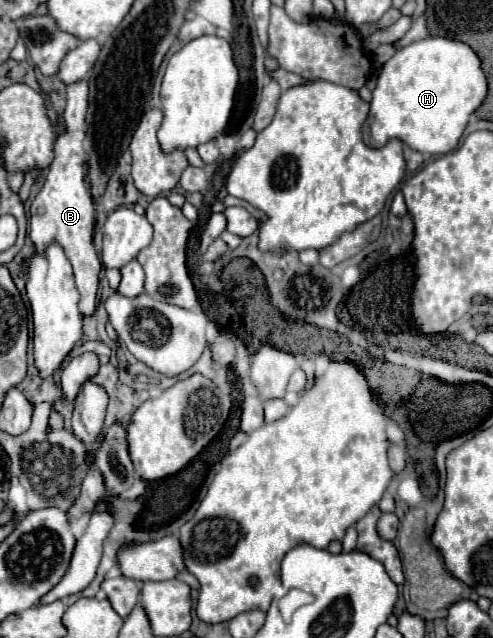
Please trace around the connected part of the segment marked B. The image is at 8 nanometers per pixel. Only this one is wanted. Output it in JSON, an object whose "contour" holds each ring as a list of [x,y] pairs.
{"contour":[[[75,81],[67,85],[67,107],[63,113],[67,131],[57,137],[55,141],[55,159],[49,165],[49,171],[45,175],[43,187],[39,195],[31,203],[31,229],[29,237],[35,243],[37,251],[47,251],[51,243],[59,243],[67,255],[67,259],[73,265],[75,271],[75,283],[81,293],[79,311],[83,317],[95,315],[97,309],[97,289],[99,289],[99,273],[101,273],[101,261],[95,249],[95,223],[97,213],[91,201],[91,193],[85,187],[85,149],[83,149],[83,125],[87,115],[87,103],[89,103],[89,87],[87,81]]]}

